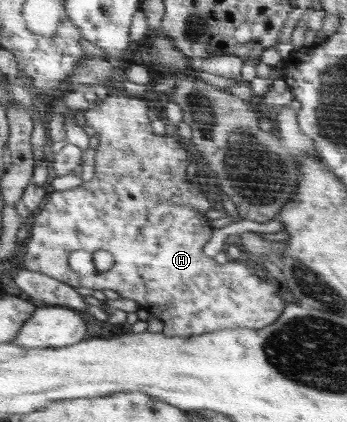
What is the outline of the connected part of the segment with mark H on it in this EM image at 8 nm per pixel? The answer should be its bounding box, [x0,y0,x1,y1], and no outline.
[23,56,285,337]

